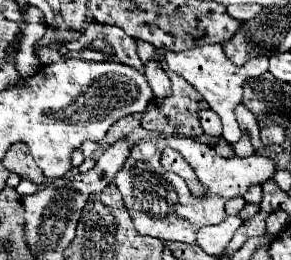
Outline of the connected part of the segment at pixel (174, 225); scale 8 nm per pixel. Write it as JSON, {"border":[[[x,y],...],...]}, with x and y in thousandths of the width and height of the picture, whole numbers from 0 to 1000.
{"border":[[[574,527],[567,542],[588,542],[588,565],[608,573],[636,619],[663,642],[663,658],[677,665],[677,681],[698,712],[704,712],[708,750],[698,758],[656,758],[656,735],[643,727],[643,704],[601,673],[601,665],[581,665],[553,642],[546,627],[546,535],[485,535],[471,542],[457,565],[450,565],[450,588],[423,635],[423,650],[395,673],[388,704],[402,712],[402,727],[416,735],[423,750],[423,773],[430,773],[430,796],[471,873],[471,888],[485,904],[519,904],[519,912],[540,912],[553,927],[629,927],[629,935],[670,935],[670,896],[691,881],[691,873],[725,873],[704,865],[746,865],[759,858],[780,835],[773,812],[777,777],[811,754],[832,754],[863,712],[876,704],[911,704],[918,688],[938,681],[945,665],[945,619],[911,604],[911,596],[856,596],[856,604],[801,604],[801,612],[766,612],[739,588],[739,573],[684,535],[663,535],[663,527]]]}

